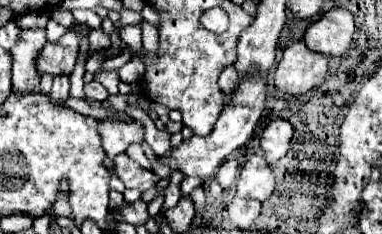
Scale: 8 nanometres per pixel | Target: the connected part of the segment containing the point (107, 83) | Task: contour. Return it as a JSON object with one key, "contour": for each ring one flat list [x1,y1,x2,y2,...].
{"contour":[[99,70,99,72,95,72,95,80,99,84,103,84,109,90,109,94,117,94,119,92,117,90,117,80,119,80,119,72,117,70,111,70,111,72]]}

